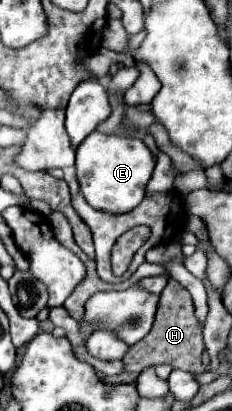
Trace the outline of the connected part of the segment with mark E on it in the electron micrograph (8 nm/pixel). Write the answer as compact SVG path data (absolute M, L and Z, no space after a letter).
M94 131L76 149L76 175L78 183L82 183L82 195L94 209L100 211L128 213L140 205L154 165L156 161L152 151L138 137L118 137Z

